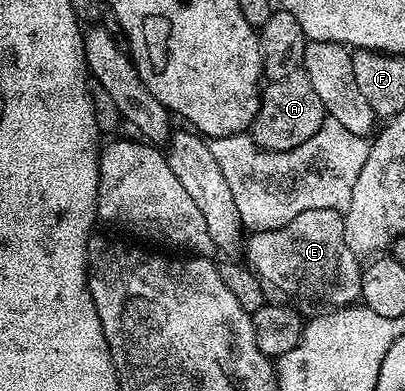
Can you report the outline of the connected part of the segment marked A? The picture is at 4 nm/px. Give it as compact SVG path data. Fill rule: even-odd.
M305 70L288 72L284 80L270 82L261 91L258 111L254 117L252 137L256 145L263 150L291 150L304 140L308 140L322 127L328 115L324 104L320 104L320 96L316 96L316 88L312 88L312 80L308 80Z

